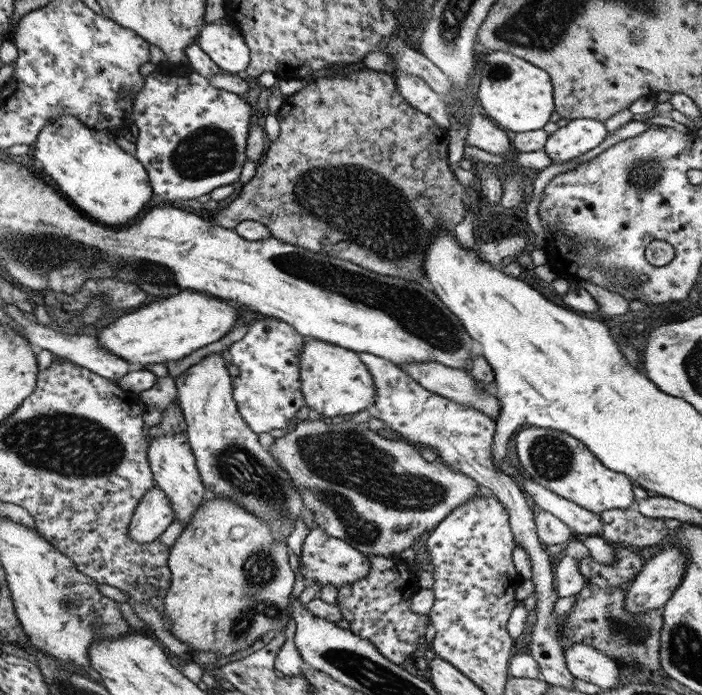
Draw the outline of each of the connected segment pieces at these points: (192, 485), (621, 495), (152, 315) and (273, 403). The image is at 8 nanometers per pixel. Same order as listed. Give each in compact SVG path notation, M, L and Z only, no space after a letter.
M175 434L175 436L150 438L147 446L147 460L154 485L168 498L175 520L185 526L193 511L203 501L203 494L205 494L204 484L195 468L195 459L187 445L186 436Z
M527 427L515 434L514 441L519 464L529 474L532 482L547 488L549 492L597 514L604 510L634 507L637 499L633 497L631 480L623 474L605 468L582 443L579 443L579 440L565 435L563 432L549 430L549 428Z
M182 290L173 296L149 300L135 311L125 313L96 333L98 343L111 354L143 369L146 364L166 364L181 360L193 350L219 340L235 324L237 305L226 300L211 298L204 292Z
M262 317L247 328L244 336L228 346L227 354L230 364L237 366L239 375L233 378L232 397L236 402L235 408L241 420L255 434L269 432L273 429L286 429L290 427L297 412L303 408L304 397L300 391L298 354L302 349L305 338L301 336L290 324L275 318Z

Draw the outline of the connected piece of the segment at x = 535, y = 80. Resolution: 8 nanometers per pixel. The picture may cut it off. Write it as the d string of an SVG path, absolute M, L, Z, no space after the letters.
M489 52L481 64L481 78L477 86L477 100L484 114L501 129L522 133L539 130L547 124L554 110L552 84L542 69L528 64L510 52Z

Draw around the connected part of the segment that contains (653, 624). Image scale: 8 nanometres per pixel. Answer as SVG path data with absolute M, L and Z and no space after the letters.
M586 584L578 593L573 595L576 597L570 610L563 616L563 625L560 627L558 639L560 647L564 651L566 646L571 643L581 643L592 646L595 650L602 652L605 656L621 662L624 656L631 656L633 660L647 667L647 670L659 670L659 637L662 625L661 608L648 610L641 614L631 614L624 608L624 592L619 589L619 586L611 586L607 588L599 588L594 584Z

